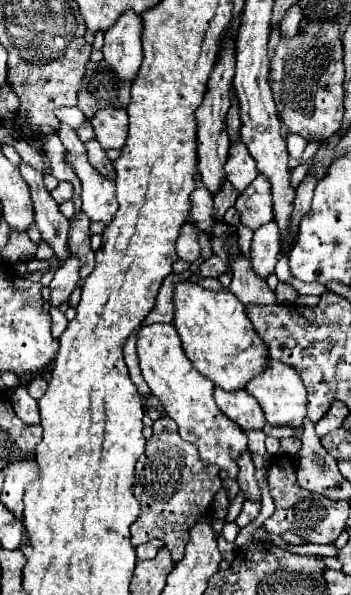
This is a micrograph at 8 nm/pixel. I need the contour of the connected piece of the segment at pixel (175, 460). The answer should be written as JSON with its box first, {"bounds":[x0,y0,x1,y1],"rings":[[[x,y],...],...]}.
{"bounds":[131,417,221,561],"rings":[[[161,417],[153,423],[153,435],[147,439],[147,449],[139,457],[135,467],[133,493],[141,501],[141,515],[131,525],[133,545],[141,545],[151,539],[163,539],[171,551],[173,561],[181,561],[185,545],[189,541],[189,529],[199,515],[209,515],[211,501],[221,489],[219,467],[203,465],[199,451],[191,443],[183,441],[177,433],[177,425],[169,417]]]}

